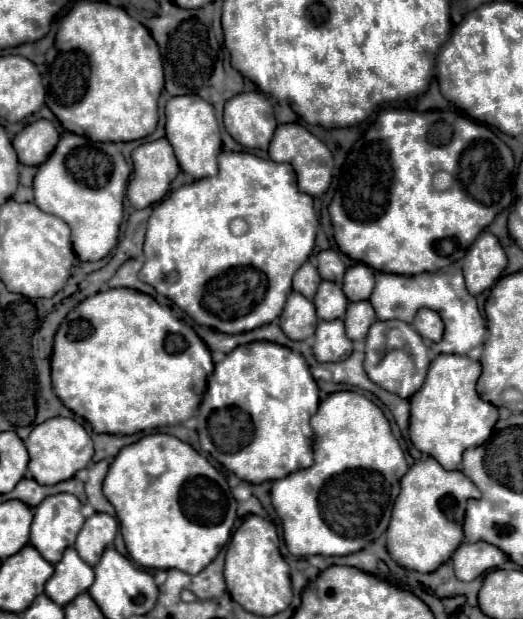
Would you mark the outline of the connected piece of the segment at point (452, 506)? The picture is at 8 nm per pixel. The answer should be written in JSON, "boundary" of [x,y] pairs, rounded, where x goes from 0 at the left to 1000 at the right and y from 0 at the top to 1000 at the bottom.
{"boundary":[[[824,737],[793,746],[767,772],[767,795],[751,814],[751,834],[736,863],[736,889],[748,905],[778,921],[832,924],[885,876],[889,814],[897,805],[916,801],[920,795],[885,763],[855,763]]]}

